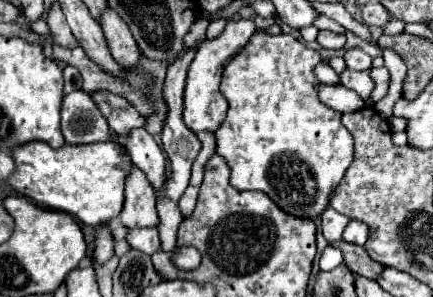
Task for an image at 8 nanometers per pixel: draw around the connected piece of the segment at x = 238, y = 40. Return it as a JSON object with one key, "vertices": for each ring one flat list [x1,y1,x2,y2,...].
{"vertices":[[249,19,229,21,229,23,225,25,225,31,223,31,217,39,211,39,211,41,205,39,205,41,199,45,199,49,197,49,197,53,195,53,195,59,193,59,193,63,191,63,191,67,189,67,189,73,187,73,185,97,183,97,183,121,185,121,185,125,187,125,193,133,199,133,199,131,217,131,217,127,219,127,221,121,225,119,227,101,223,99,223,95,221,95,221,99,217,99,217,97,219,97,219,85,221,85,223,69,225,69,225,65,247,45,247,41,251,39,251,35,253,35,255,31,257,31,257,29,255,29,255,23,249,21]]}

